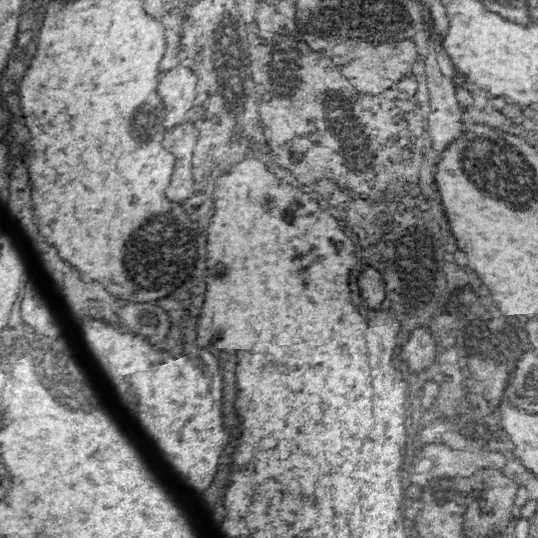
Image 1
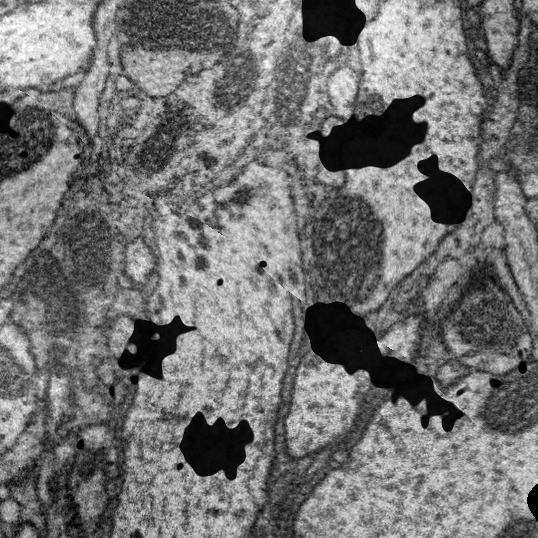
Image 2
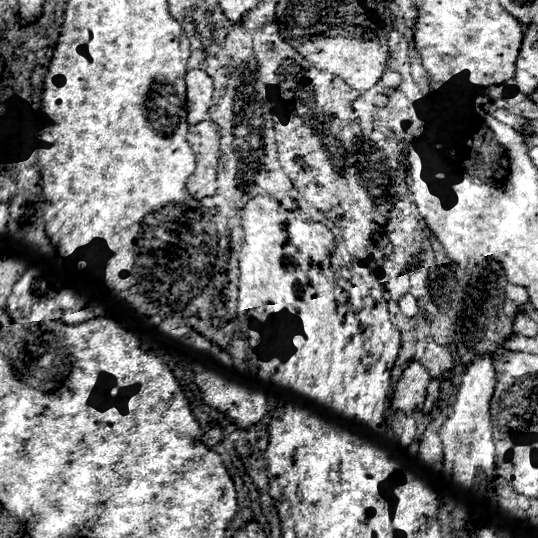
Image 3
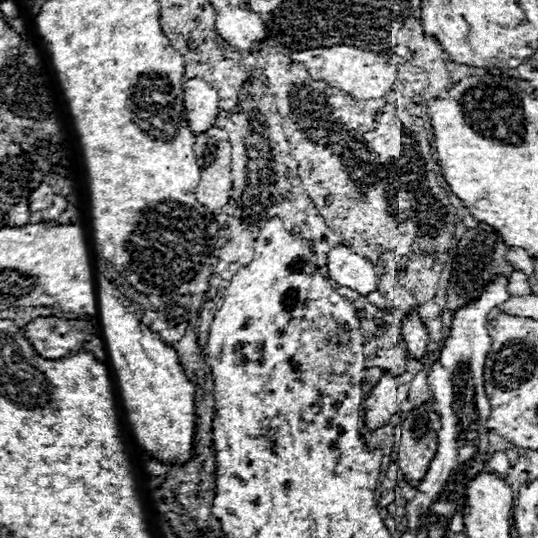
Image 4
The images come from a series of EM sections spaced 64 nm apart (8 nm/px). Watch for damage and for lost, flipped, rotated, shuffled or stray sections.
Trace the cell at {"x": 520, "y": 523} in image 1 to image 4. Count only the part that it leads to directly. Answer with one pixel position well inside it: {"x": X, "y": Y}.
{"x": 499, "y": 463}

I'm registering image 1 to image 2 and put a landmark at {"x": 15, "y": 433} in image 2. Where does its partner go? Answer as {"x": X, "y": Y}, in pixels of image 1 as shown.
{"x": 516, "y": 450}

